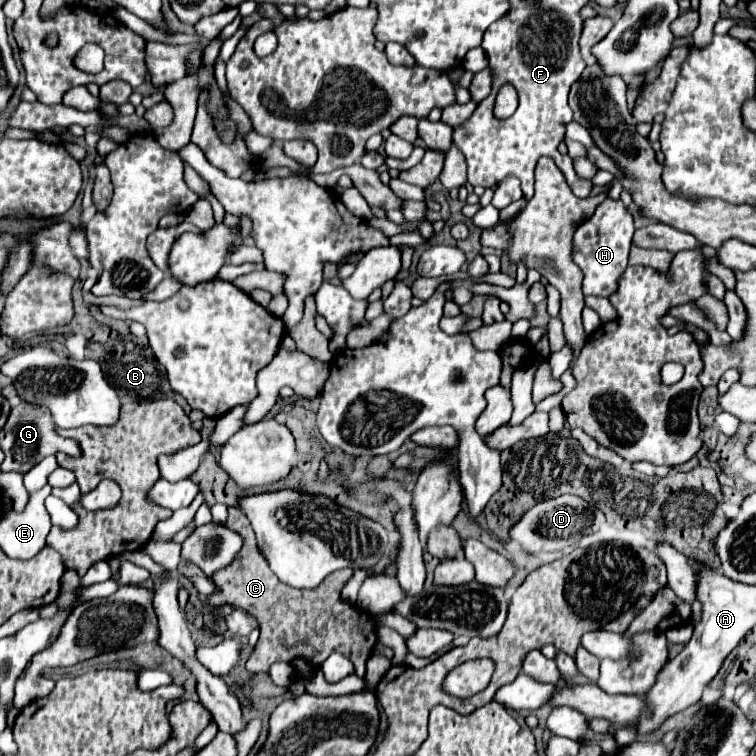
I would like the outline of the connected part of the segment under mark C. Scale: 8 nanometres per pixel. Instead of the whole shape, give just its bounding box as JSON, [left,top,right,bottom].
[208,507,376,677]

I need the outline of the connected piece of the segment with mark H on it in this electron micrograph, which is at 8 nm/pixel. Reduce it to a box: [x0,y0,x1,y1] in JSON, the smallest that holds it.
[574,197,634,297]

